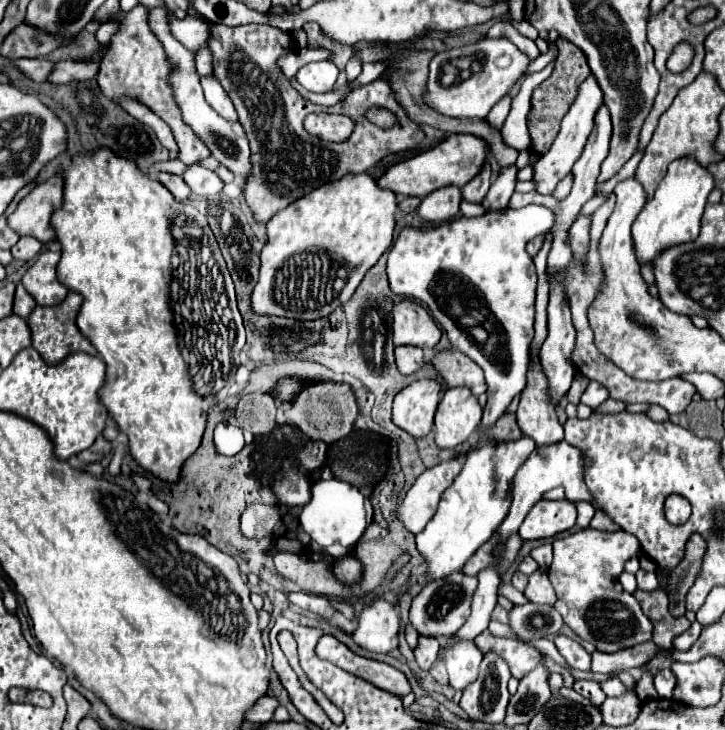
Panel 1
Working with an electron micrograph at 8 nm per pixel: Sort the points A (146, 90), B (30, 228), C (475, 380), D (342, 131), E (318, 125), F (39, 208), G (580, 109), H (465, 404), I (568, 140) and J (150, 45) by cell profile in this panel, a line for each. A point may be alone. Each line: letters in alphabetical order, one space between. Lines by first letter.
A J
B F
C
D E
G I
H

